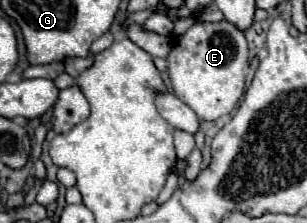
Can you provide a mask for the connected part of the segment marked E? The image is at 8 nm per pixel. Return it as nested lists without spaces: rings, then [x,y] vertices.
[[[221,20],[215,24],[193,24],[175,40],[167,56],[167,70],[175,96],[181,98],[199,120],[217,120],[225,114],[231,114],[243,96],[247,56],[245,34],[233,28],[229,22]]]

